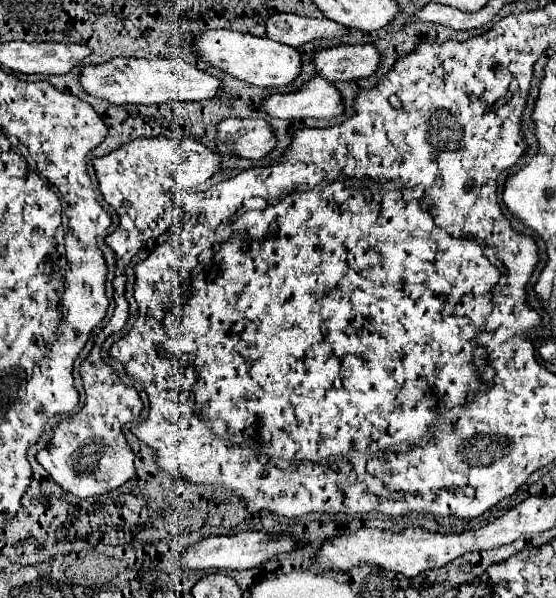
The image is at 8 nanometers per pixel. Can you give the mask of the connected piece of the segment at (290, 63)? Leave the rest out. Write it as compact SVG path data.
M207 30L195 38L193 50L203 62L215 66L217 70L261 88L287 86L301 74L301 54L293 46L275 42L271 38L259 38L233 30Z

